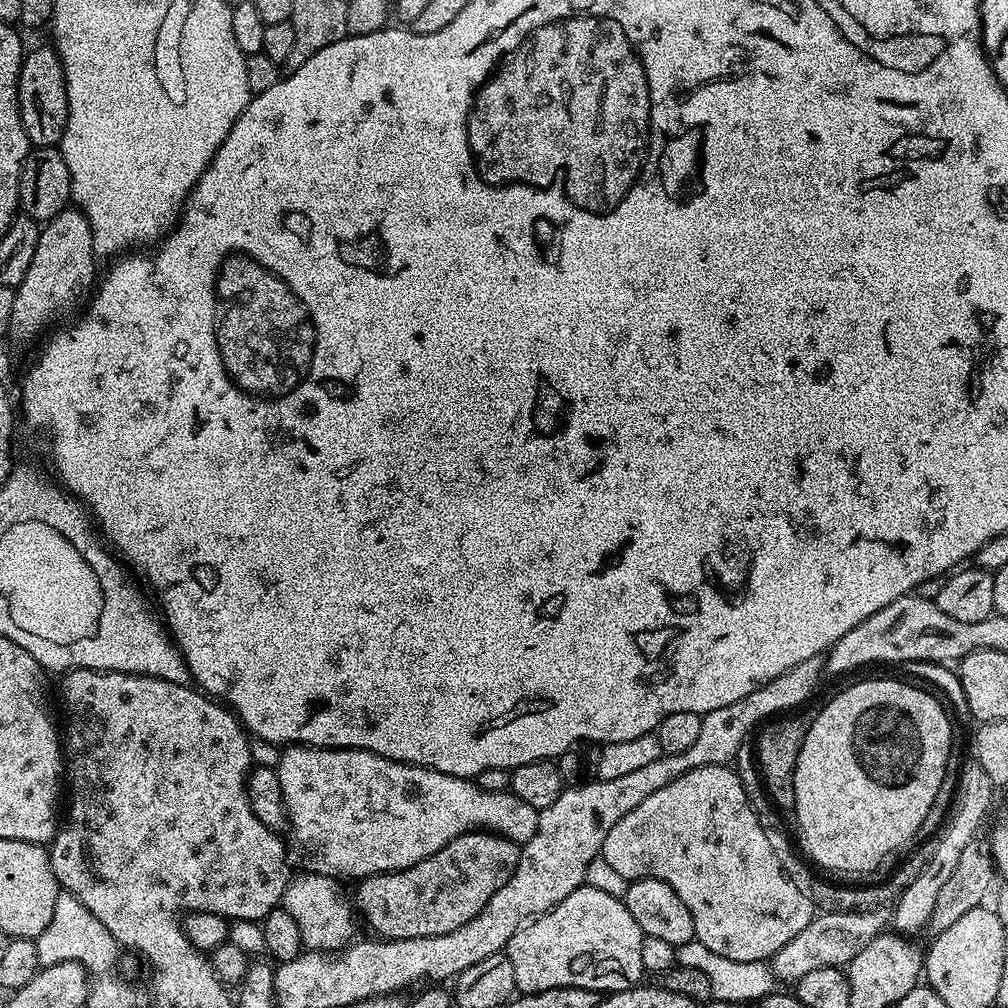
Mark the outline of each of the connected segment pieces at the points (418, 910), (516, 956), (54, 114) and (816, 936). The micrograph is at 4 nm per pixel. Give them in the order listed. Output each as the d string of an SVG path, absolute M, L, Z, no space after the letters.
M470 831L454 838L454 842L446 842L438 854L430 854L430 858L422 858L409 868L397 872L383 872L377 876L365 876L359 881L354 895L354 908L364 915L364 920L373 928L377 937L385 940L401 940L402 938L426 938L438 934L450 934L477 915L494 894L498 894L501 886L506 886L510 874L518 866L521 845L492 831Z
M581 886L578 890L574 890L574 894L562 898L562 902L558 902L558 904L549 909L548 912L544 912L535 919L529 920L522 928L518 929L512 938L510 938L506 947L506 954L510 958L510 966L514 966L516 992L523 994L525 992L550 990L558 986L578 986L579 988L590 990L591 992L611 994L613 992L625 992L626 990L637 987L637 985L643 981L640 979L645 979L646 976L644 967L642 966L642 942L644 941L644 937L644 931L640 929L638 922L634 922L634 917L630 914L630 910L626 910L626 906L621 897L606 894L606 890Z
M55 47L36 48L33 52L31 49L25 55L18 82L18 106L29 145L38 148L57 147L66 130L68 99L66 98L66 78L60 55L57 54Z
M880 910L875 912L820 912L813 915L810 926L806 926L806 930L802 930L795 938L790 938L790 942L786 942L786 946L782 946L782 950L778 950L772 955L770 961L772 972L777 981L784 982L786 980L789 983L787 985L792 986L797 980L806 978L806 974L810 974L810 970L847 966L872 939L883 933L885 928L886 916Z

